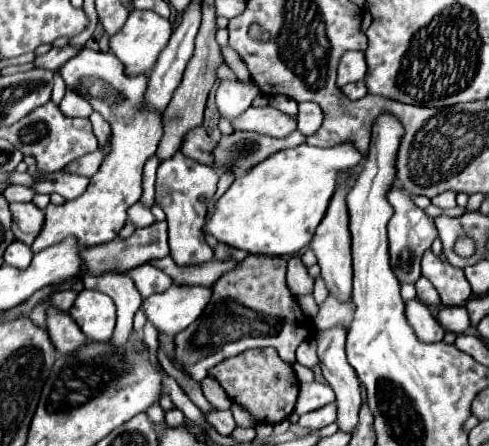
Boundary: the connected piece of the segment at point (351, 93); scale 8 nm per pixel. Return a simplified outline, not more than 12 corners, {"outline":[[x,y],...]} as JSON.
{"outline":[[364,81],[342,87],[344,95],[352,101],[368,95]]}

